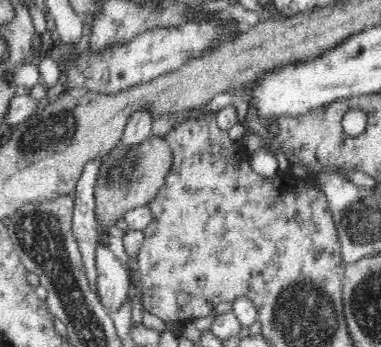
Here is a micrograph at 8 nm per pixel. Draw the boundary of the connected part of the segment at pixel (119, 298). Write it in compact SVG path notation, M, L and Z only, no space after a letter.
M101 240L95 251L98 280L95 285L101 304L113 316L130 295L129 273Z

